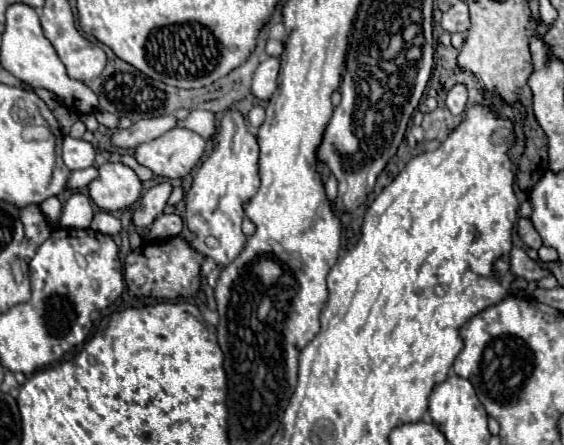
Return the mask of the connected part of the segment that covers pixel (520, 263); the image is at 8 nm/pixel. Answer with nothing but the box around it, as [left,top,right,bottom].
[509,247,547,281]

